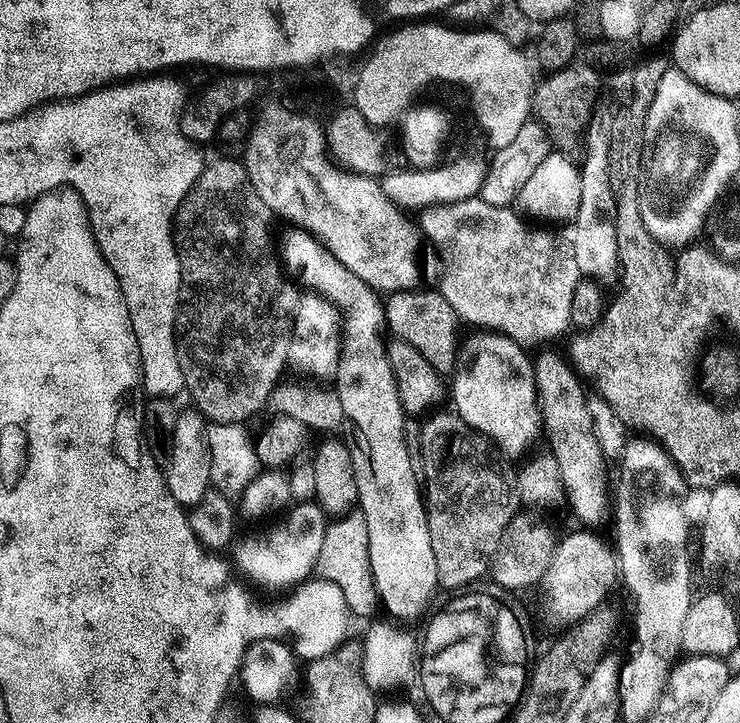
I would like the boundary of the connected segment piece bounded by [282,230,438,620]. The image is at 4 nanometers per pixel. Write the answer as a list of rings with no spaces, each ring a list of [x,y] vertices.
[[[292,230],[284,244],[282,242],[282,262],[300,275],[299,283],[305,289],[331,298],[346,313],[346,335],[342,340],[334,389],[341,398],[344,419],[356,427],[368,459],[365,464],[357,462],[354,466],[354,482],[358,482],[358,510],[366,518],[372,581],[379,603],[389,612],[389,617],[412,620],[423,614],[432,595],[438,592],[438,566],[434,562],[434,549],[430,547],[418,468],[407,450],[406,413],[390,370],[385,337],[380,337],[380,328],[382,332],[386,324],[381,297],[375,288],[362,282],[362,278],[350,274],[316,237],[303,230]]]

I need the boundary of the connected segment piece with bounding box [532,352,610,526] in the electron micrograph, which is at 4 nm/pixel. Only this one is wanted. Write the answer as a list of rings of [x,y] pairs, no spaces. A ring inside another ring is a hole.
[[[560,352],[535,353],[532,361],[534,370],[534,382],[536,383],[536,401],[540,407],[540,427],[543,439],[548,439],[547,451],[552,452],[558,462],[563,491],[572,503],[576,516],[581,520],[581,525],[596,526],[610,516],[610,496],[608,500],[608,468],[606,459],[598,439],[595,438],[595,428],[592,425],[591,410],[588,409],[589,393],[584,392],[585,381],[581,379],[575,367],[570,363],[569,357]]]

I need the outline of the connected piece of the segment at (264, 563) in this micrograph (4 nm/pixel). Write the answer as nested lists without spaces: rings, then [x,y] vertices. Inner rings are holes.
[[[316,502],[293,503],[284,518],[281,524],[276,524],[257,536],[248,536],[245,540],[237,539],[230,548],[233,556],[231,559],[238,568],[240,566],[252,579],[262,584],[280,588],[276,590],[295,586],[313,575],[316,559],[318,554],[322,554],[322,542],[330,523],[324,509]]]

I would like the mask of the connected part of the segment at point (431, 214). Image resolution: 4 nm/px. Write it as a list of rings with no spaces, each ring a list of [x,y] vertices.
[[[479,198],[459,200],[453,204],[441,202],[433,204],[431,208],[423,209],[423,211],[419,213],[420,224],[418,222],[418,228],[422,233],[423,239],[425,236],[425,238],[432,243],[432,248],[436,251],[437,258],[440,259],[440,284],[438,284],[438,290],[442,294],[442,298],[446,298],[446,302],[450,302],[450,306],[455,310],[457,317],[459,317],[463,323],[465,320],[468,324],[476,324],[472,326],[479,326],[484,330],[500,332],[503,336],[508,336],[514,342],[518,342],[522,346],[529,346],[528,344],[536,344],[542,340],[550,340],[554,336],[562,335],[567,329],[569,330],[571,325],[570,304],[573,301],[575,287],[578,286],[582,277],[578,270],[578,262],[574,262],[574,250],[572,249],[572,245],[565,237],[563,240],[562,237],[555,236],[552,232],[547,232],[546,229],[548,228],[544,226],[531,228],[530,225],[523,224],[512,211],[513,209],[511,207],[495,208]]]

